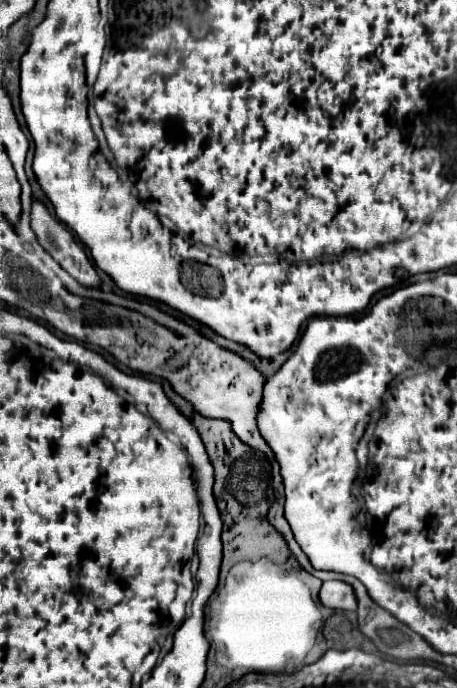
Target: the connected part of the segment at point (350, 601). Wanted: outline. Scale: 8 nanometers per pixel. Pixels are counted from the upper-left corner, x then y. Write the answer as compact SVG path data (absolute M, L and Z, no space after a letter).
M326 581L320 589L320 601L324 607L340 611L356 611L356 597L350 585L344 581Z

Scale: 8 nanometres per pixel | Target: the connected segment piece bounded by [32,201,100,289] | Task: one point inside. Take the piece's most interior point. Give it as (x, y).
(58, 242)

